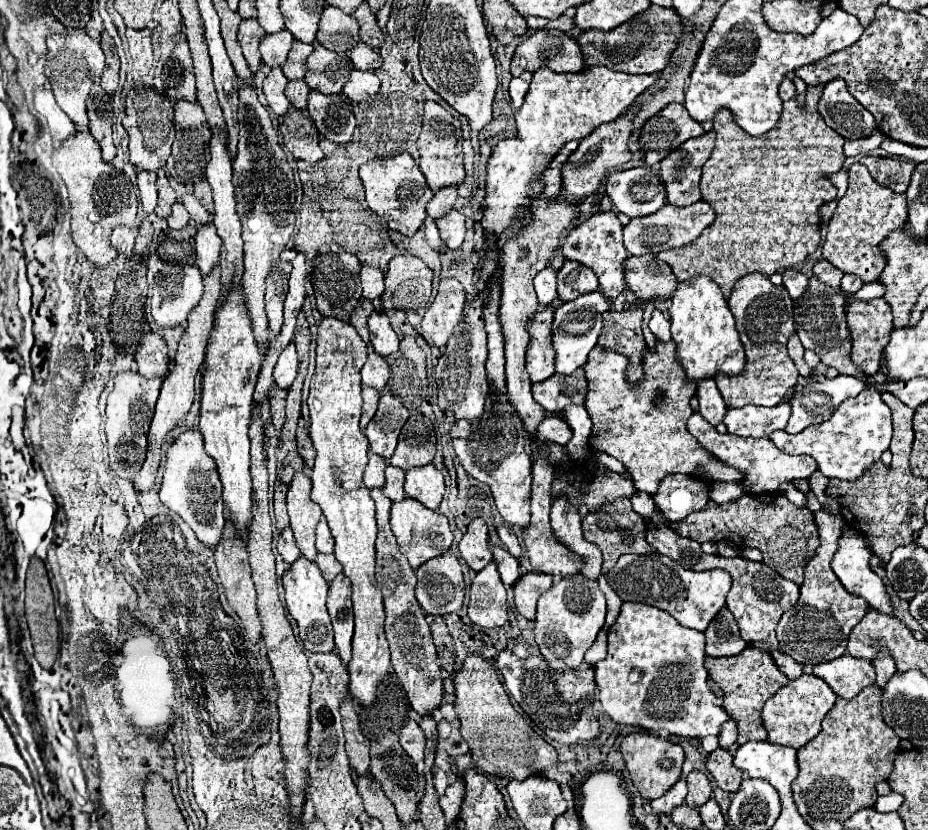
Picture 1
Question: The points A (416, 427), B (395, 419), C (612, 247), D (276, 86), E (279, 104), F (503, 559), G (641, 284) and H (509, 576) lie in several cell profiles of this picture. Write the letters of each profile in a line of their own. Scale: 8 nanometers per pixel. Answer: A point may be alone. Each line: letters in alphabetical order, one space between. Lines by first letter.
A
B
C
D E
F H
G

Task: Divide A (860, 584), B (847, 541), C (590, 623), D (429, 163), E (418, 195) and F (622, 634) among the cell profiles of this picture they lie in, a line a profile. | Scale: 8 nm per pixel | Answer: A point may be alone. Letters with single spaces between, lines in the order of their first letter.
A B
C
D
E
F

